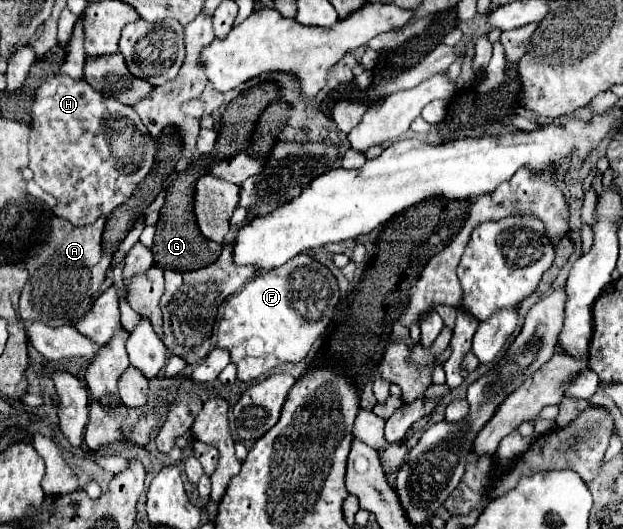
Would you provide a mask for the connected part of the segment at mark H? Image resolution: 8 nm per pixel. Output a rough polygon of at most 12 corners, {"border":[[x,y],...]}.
{"border":[[61,74],[35,92],[33,180],[93,224],[151,172],[131,106]]}

